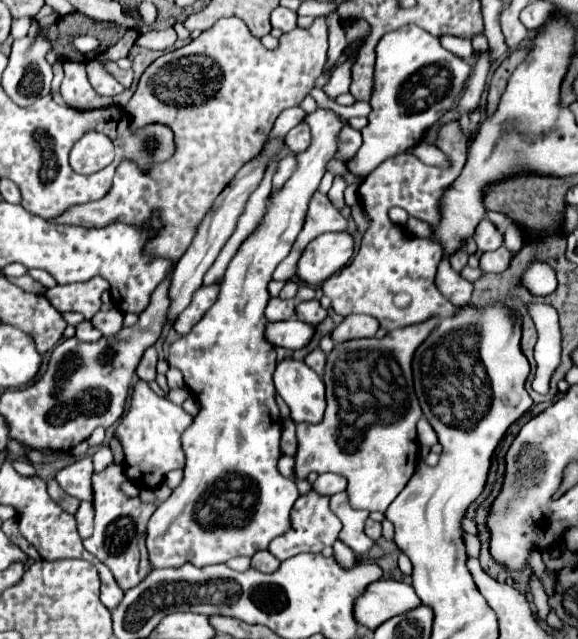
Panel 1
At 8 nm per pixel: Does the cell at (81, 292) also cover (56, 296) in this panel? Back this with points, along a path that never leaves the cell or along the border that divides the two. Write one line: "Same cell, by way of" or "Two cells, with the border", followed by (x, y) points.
Same cell, by way of (69, 299)

